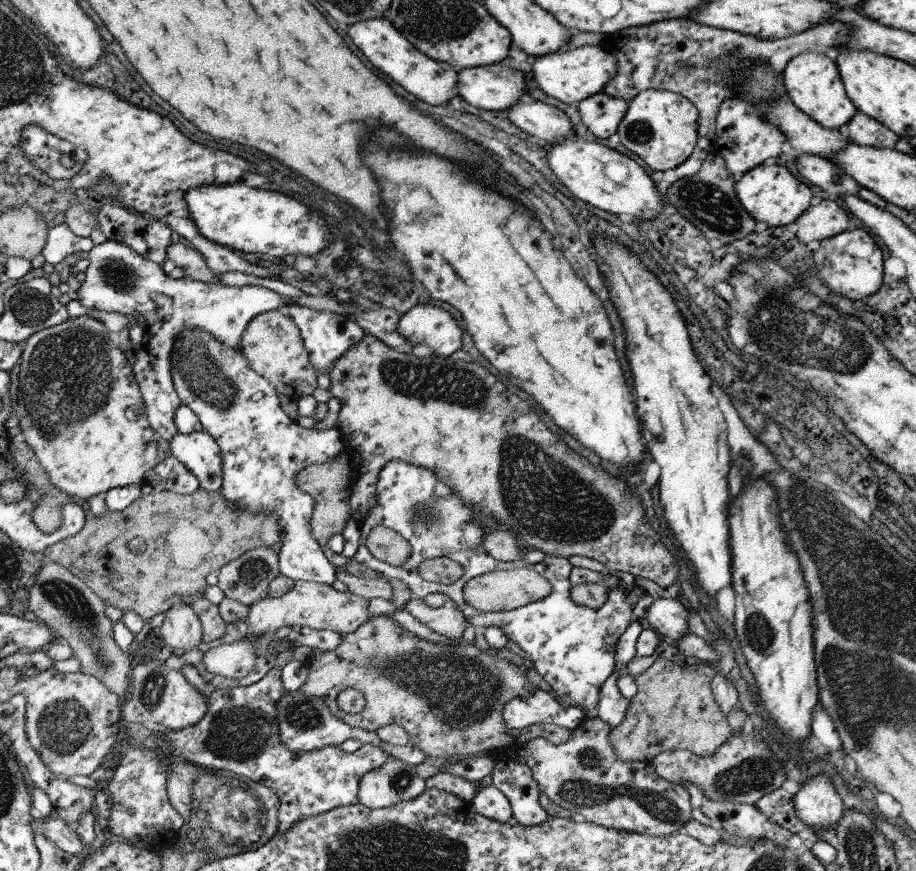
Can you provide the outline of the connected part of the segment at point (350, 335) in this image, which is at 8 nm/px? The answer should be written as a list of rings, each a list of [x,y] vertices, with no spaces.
[[[298,304],[284,306],[281,310],[284,314],[289,314],[290,318],[294,319],[296,326],[299,326],[303,341],[307,345],[307,350],[311,353],[312,366],[316,370],[320,370],[319,372],[322,374],[330,373],[334,367],[334,362],[337,362],[338,358],[346,353],[346,350],[356,346],[366,334],[363,327],[358,326],[354,320],[344,318],[340,314],[334,314],[330,310],[320,312],[320,310],[310,310],[306,306],[298,306]]]

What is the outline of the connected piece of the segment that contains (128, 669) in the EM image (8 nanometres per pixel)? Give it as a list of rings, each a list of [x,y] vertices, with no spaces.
[[[47,560],[42,564],[36,582],[24,596],[28,611],[44,621],[73,651],[72,657],[80,662],[80,670],[87,675],[99,678],[108,690],[127,698],[130,688],[133,658],[122,651],[114,641],[111,620],[105,614],[105,603],[92,592],[80,578],[58,563]]]

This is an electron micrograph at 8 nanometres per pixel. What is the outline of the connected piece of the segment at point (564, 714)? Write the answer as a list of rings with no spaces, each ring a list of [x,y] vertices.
[[[536,686],[530,690],[530,696],[516,696],[504,704],[502,720],[508,728],[523,729],[546,723],[574,730],[586,718],[585,712],[579,707],[564,708],[553,694]]]

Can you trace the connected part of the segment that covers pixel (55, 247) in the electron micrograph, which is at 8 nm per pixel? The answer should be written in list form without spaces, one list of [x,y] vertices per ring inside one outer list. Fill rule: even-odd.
[[[64,222],[52,228],[41,255],[44,256],[45,262],[58,264],[66,256],[72,256],[72,254],[85,256],[93,246],[94,240],[91,237],[80,237]]]

